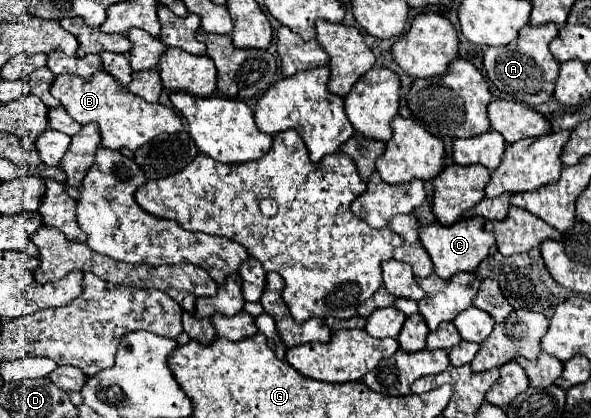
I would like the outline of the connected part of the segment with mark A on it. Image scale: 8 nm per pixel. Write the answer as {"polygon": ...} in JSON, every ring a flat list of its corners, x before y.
{"polygon":[[555,23,545,25,525,25,519,31,517,41,503,47,487,47,483,55,483,67,487,71,489,81,503,93,515,97,515,101,525,103,529,107,537,107,545,103,553,95,553,87,559,73,559,63,553,59,549,51,551,39,557,35,559,27]]}

